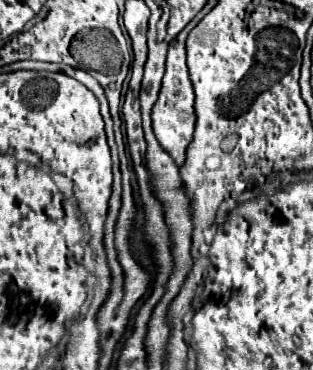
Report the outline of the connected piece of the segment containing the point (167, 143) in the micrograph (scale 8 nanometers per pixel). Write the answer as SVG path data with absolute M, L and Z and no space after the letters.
M180 32L168 46L168 58L166 58L166 72L162 78L162 88L158 94L158 100L152 108L152 128L154 134L160 142L160 146L174 158L178 166L184 162L184 150L188 142L192 140L192 130L194 130L194 94L192 94L192 84L188 82L188 68L186 68L186 50L184 50L184 40L186 34Z

